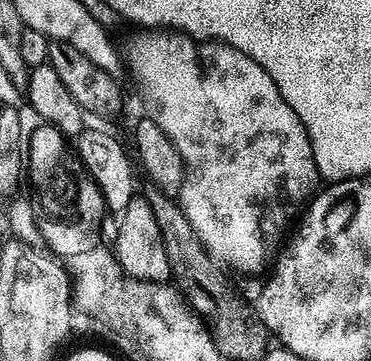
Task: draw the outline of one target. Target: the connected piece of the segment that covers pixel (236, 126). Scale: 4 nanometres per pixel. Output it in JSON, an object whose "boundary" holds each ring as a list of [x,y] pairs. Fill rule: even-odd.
{"boundary":[[[145,27],[137,31],[125,49],[123,45],[123,65],[127,71],[129,68],[137,84],[137,93],[149,112],[148,120],[163,131],[185,165],[179,204],[202,248],[218,265],[234,274],[264,274],[287,230],[319,189],[311,139],[307,139],[299,115],[283,99],[281,87],[243,51],[212,39],[194,39],[170,27]]]}

